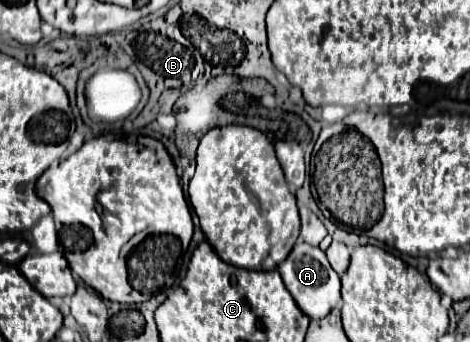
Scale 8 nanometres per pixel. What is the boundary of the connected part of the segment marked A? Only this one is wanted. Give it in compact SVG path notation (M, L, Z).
M302 239L294 245L294 249L288 253L286 261L280 263L278 267L282 281L286 285L286 289L292 293L294 301L298 303L298 307L310 317L310 319L320 319L326 317L338 303L340 299L340 277L338 273L330 267L326 253L320 247L312 247L308 243L304 243Z

